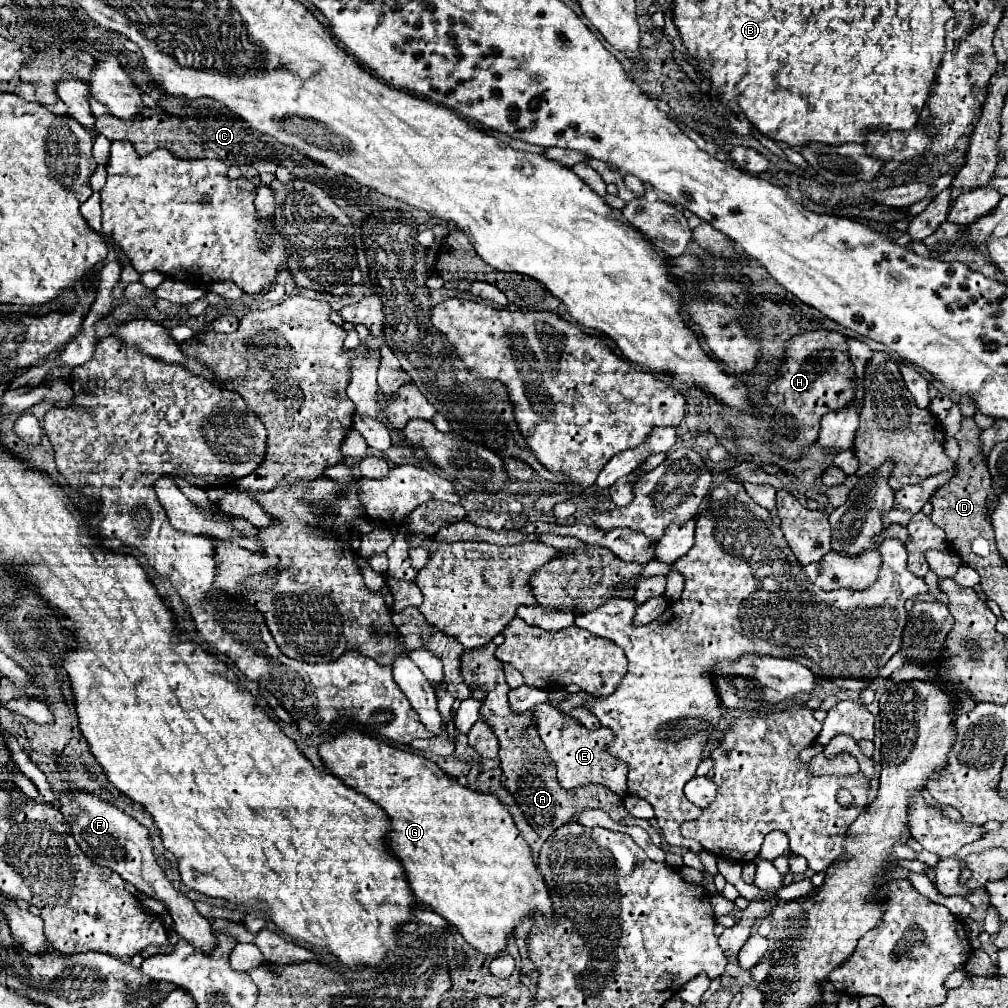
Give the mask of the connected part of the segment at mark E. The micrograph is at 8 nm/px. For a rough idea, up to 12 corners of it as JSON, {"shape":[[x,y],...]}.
{"shape":[[540,703],[538,733],[564,789],[596,783],[622,799],[626,763],[614,735]]}

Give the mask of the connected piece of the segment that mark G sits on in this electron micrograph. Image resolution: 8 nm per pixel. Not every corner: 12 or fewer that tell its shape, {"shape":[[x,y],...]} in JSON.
{"shape":[[356,729],[320,743],[384,809],[414,897],[504,953],[550,893],[496,795]]}

